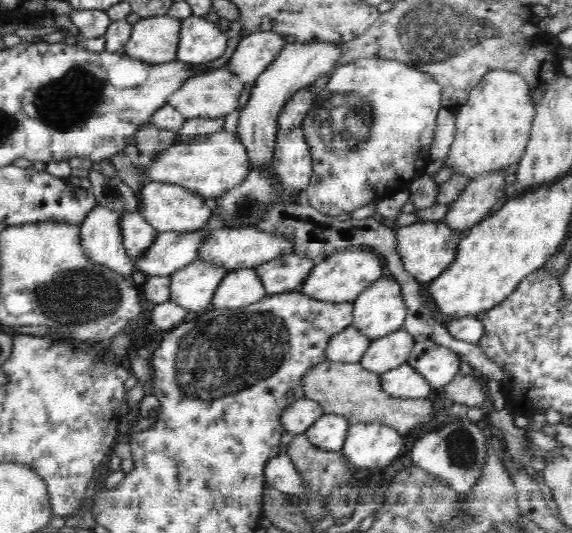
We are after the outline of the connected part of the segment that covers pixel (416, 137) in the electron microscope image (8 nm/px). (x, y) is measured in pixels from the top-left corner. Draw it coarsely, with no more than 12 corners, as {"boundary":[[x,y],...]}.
{"boundary":[[338,66],[301,126],[321,214],[426,173],[442,86]]}

